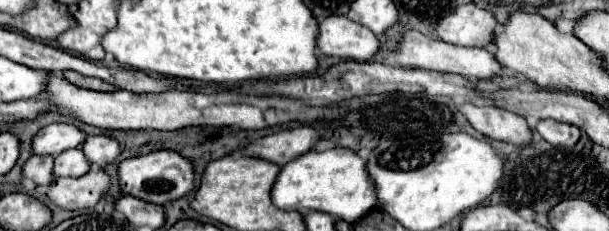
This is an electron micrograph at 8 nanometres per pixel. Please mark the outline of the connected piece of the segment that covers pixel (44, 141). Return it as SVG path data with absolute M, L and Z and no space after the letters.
M49 124L33 136L31 148L33 148L33 154L57 156L69 148L81 146L85 138L87 134L71 124Z

